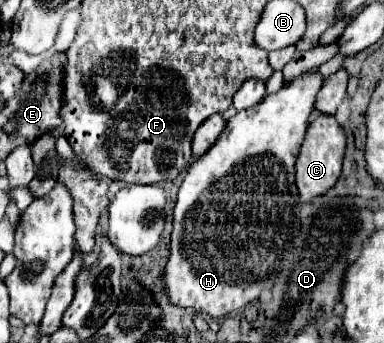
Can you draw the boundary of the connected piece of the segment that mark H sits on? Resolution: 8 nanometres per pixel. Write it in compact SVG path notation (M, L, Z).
M304 73L296 81L284 85L278 93L266 95L256 107L238 111L226 121L216 143L192 161L178 189L174 227L170 235L170 257L162 269L160 283L162 293L168 295L172 305L190 307L216 319L256 301L260 293L268 289L268 279L272 287L292 253L294 237L300 231L300 197L294 181L294 163L320 85L320 73Z

